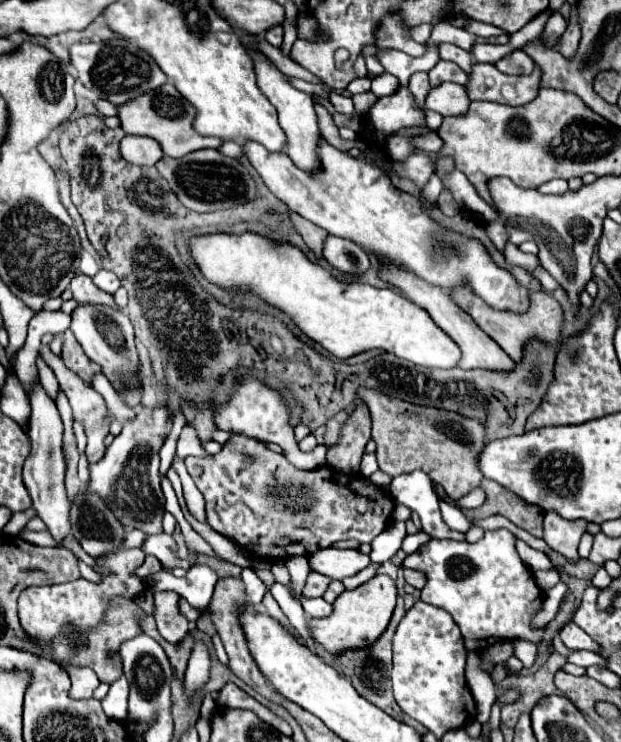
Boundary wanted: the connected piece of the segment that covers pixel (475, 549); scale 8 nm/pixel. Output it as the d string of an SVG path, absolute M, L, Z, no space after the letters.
M506 528L486 532L478 542L428 540L414 554L402 560L402 568L426 574L422 600L446 610L460 626L466 650L482 650L504 640L528 640L540 644L546 626L534 628L532 618L544 606L544 592L538 588L532 570L516 550L516 536Z

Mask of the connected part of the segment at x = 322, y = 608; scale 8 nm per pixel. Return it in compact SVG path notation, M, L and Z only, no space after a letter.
M302 598L302 608L310 618L326 618L334 610L324 598Z

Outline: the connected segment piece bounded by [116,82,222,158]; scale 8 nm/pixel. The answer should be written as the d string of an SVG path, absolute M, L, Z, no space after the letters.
M166 82L156 92L146 92L142 96L118 106L116 110L118 110L120 126L126 134L154 138L162 146L164 156L170 156L170 158L180 158L180 156L186 156L188 152L194 152L200 148L218 148L222 144L222 140L218 140L218 138L200 136L198 132L194 132L194 128L192 128L194 108L190 102L186 102L180 96L180 92L170 82Z

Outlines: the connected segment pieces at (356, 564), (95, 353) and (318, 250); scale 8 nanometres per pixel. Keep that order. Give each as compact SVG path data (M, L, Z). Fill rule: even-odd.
M322 548L322 552L314 552L314 556L310 556L310 568L332 580L354 576L368 564L370 564L370 556L362 554L360 550Z
M78 304L74 312L70 314L70 330L76 336L78 344L82 346L84 354L92 360L104 366L106 378L112 382L112 386L120 392L122 390L122 380L118 378L120 374L136 372L138 370L138 352L134 346L134 328L128 320L128 316L116 308L106 308L106 306L94 306L94 304Z
M292 214L292 220L294 220L294 226L298 228L298 232L300 232L300 236L304 238L304 242L306 242L306 246L314 252L314 256L320 260L322 258L322 244L324 244L324 240L326 240L326 230L322 230L322 228L318 228L316 224L312 224L312 222L308 222L306 218L302 218L302 216L298 216L298 214Z

